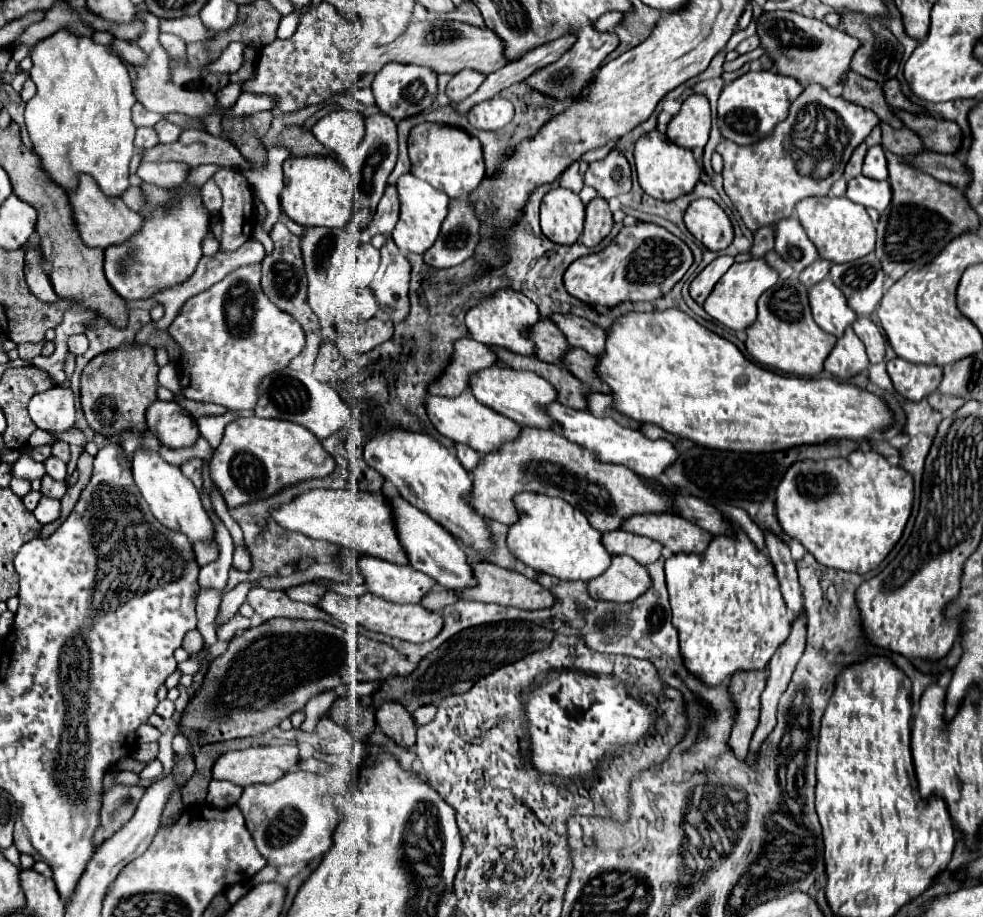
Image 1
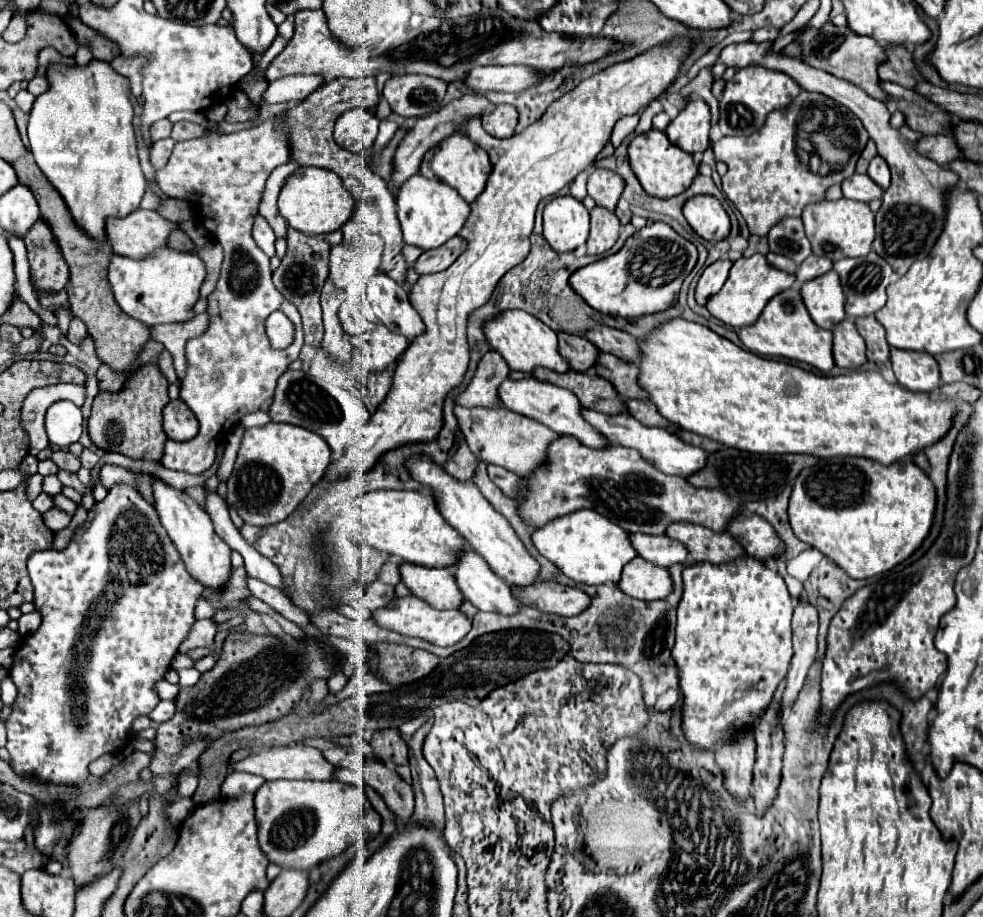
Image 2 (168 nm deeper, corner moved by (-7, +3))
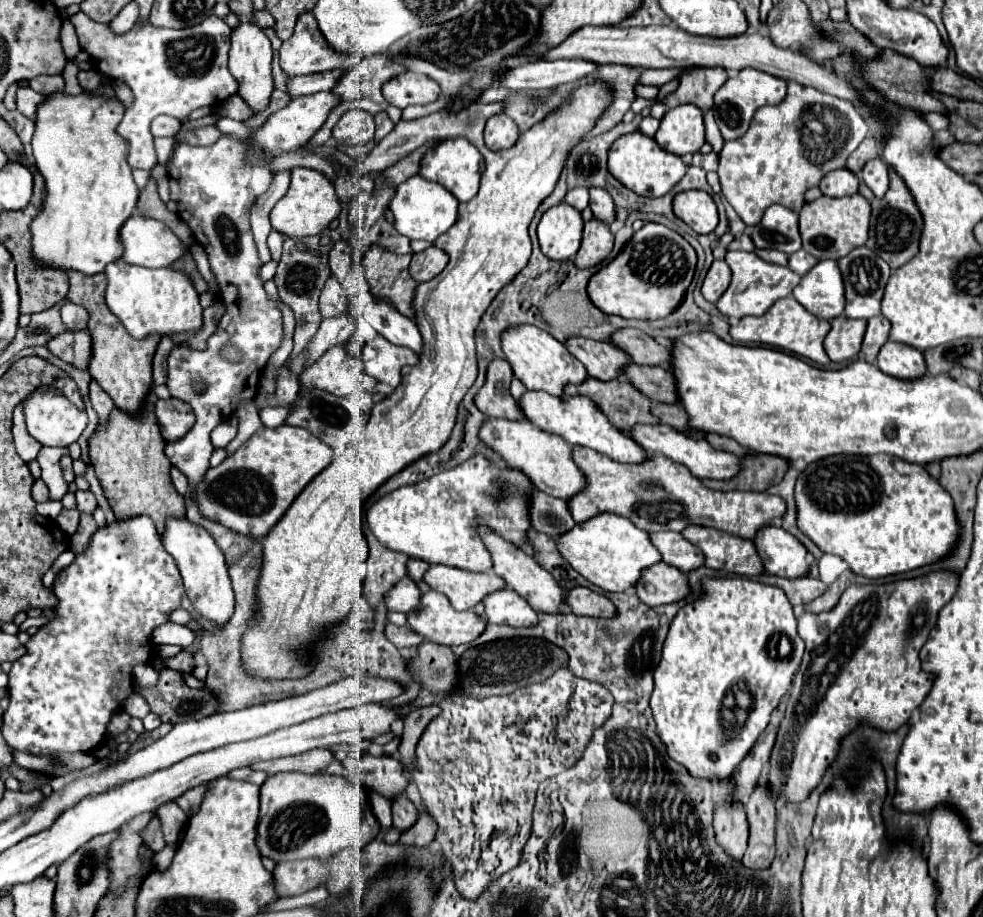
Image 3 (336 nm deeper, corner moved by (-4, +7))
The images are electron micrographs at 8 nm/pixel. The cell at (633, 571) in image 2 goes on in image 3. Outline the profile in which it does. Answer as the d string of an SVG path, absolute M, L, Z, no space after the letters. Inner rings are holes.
M659 562L643 572L635 592L647 606L661 606L687 598L691 590L687 576L679 568Z

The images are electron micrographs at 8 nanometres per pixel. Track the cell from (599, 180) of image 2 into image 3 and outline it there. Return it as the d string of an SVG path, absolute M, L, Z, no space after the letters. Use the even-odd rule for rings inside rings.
M591 188L589 194L591 194L589 208L591 208L593 216L605 224L611 224L615 220L615 204L613 204L613 198L609 196L609 192L603 188Z

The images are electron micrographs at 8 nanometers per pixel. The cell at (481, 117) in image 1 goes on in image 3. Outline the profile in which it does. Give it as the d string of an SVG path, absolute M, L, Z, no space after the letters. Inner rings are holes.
M497 114L487 120L485 126L485 146L489 150L511 148L519 138L517 124L507 114Z

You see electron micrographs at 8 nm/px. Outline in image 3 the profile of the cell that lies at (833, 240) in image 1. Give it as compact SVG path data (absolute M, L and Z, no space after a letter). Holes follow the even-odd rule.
M861 194L843 196L843 198L821 196L813 202L807 202L799 212L799 232L803 240L803 250L807 250L807 254L819 260L825 258L839 260L847 256L851 250L867 242L869 216L871 216L871 204Z

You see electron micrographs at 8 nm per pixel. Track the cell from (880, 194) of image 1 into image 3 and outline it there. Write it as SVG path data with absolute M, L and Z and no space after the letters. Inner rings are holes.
M841 168L841 170L835 170L831 174L825 174L823 182L819 182L819 190L825 196L833 196L833 198L851 196L851 194L857 192L857 188L859 188L859 180L847 168Z

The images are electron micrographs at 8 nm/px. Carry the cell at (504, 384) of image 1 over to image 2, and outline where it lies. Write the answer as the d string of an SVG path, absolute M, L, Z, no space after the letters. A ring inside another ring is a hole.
M524 376L522 380L510 380L506 378L506 382L502 382L502 386L498 388L498 398L502 402L502 406L526 416L526 418L532 418L544 426L548 426L550 430L554 430L556 434L560 436L574 436L576 440L580 440L582 444L586 446L596 446L596 448L604 448L608 446L608 442L604 440L602 434L598 434L588 422L584 422L582 414L580 414L580 402L578 398L566 390L566 388L560 388L560 386L552 386L548 382L540 382L532 376Z

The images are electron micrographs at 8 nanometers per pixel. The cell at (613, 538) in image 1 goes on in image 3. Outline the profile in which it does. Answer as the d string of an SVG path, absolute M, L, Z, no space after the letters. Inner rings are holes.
M679 532L651 534L651 542L661 552L663 562L679 568L681 572L691 572L703 566L703 552L687 542Z

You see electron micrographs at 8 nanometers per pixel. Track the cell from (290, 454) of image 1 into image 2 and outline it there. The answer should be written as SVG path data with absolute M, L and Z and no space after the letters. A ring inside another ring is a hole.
M268 422L260 428L246 428L234 472L228 480L226 502L236 508L240 518L252 526L270 526L288 518L294 508L326 474L332 460L330 446L302 426Z

